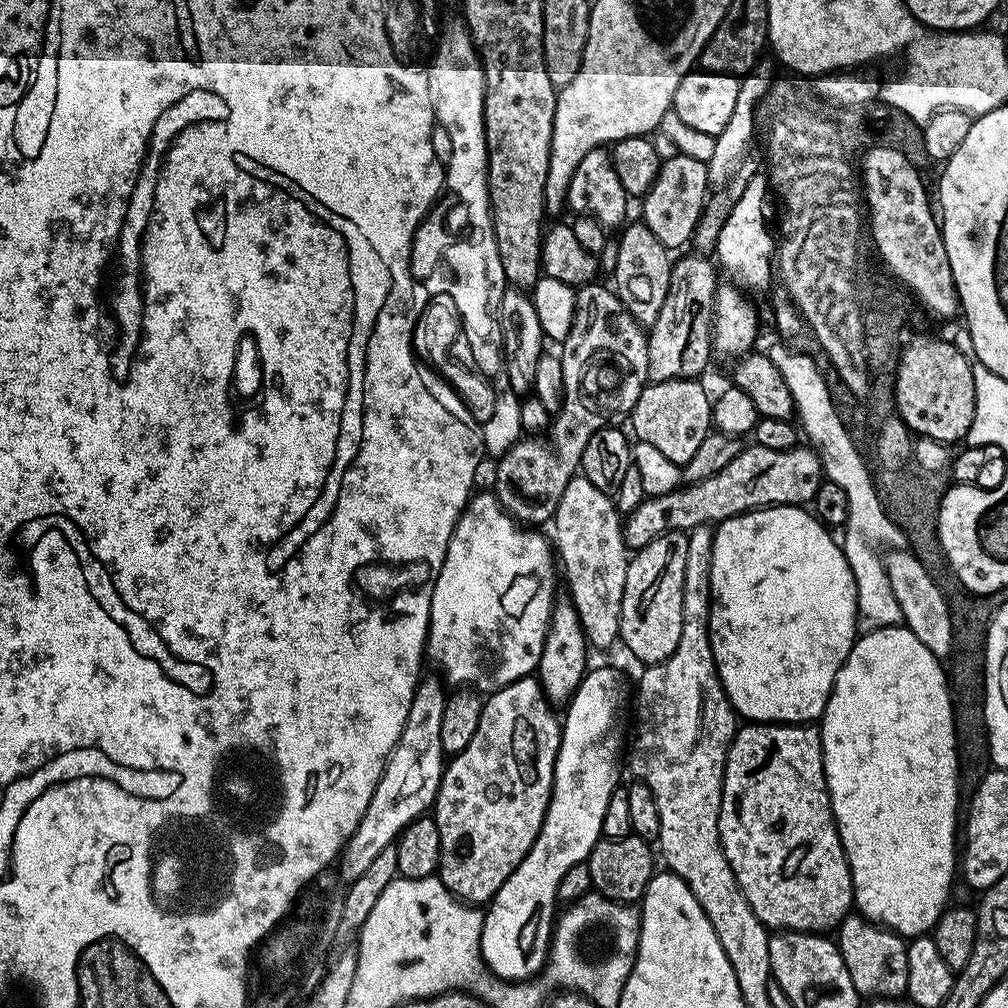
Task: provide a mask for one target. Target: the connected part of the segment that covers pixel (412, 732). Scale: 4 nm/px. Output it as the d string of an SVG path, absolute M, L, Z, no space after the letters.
M425 675L417 684L410 702L410 714L406 714L406 726L402 726L402 734L384 764L384 773L370 798L370 806L366 806L366 814L358 830L354 830L338 857L340 876L345 885L362 878L370 862L374 862L386 846L396 843L396 837L405 826L425 815L435 805L436 792L440 789L446 767L446 754L442 750L442 710L446 691L445 681L437 676Z

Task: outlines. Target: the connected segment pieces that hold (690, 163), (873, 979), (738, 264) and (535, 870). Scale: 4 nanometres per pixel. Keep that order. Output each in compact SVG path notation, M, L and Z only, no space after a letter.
M681 155L663 161L654 186L642 197L643 224L649 227L654 232L654 237L669 250L680 248L684 243L687 245L696 232L700 217L704 214L706 201L709 199L708 191L710 185L705 161Z
M849 914L835 929L834 939L840 947L842 962L846 962L850 982L854 982L854 990L861 998L900 998L907 993L910 966L905 937L880 927L862 915Z
M754 174L748 179L742 194L735 197L731 201L732 208L730 204L727 209L714 249L714 256L719 267L723 271L725 268L733 276L731 279L749 293L762 291L771 282L772 276L774 280L774 240L772 244L768 224L764 221L764 199L767 198L768 192L770 196L767 175Z
M596 668L585 671L582 682L576 687L576 692L572 695L571 700L567 701L566 709L568 713L562 716L562 727L560 729L560 749L556 755L556 765L554 766L554 782L552 783L552 797L548 803L546 810L546 818L540 827L538 838L534 842L534 846L530 846L530 850L526 854L526 858L522 858L522 862L514 870L514 874L510 874L510 878L506 878L506 882L502 882L502 886L497 890L495 896L492 897L484 912L484 925L482 926L482 938L480 939L480 953L488 968L495 976L501 980L509 982L519 982L522 980L533 979L543 969L550 951L550 941L554 935L554 917L558 912L557 888L562 878L565 878L566 872L574 867L575 864L583 864L587 861L588 856L592 852L592 847L602 839L602 818L606 818L606 806L610 803L610 794L614 794L614 790L618 787L616 780L620 776L620 768L616 763L621 763L622 752L620 756L620 747L625 747L626 736L624 740L624 711L630 708L630 684L624 681L624 676L616 668Z

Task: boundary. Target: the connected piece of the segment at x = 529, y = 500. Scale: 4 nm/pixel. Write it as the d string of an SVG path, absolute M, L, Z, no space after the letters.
M593 282L590 284L582 284L576 288L576 314L574 316L574 326L570 330L570 334L562 342L564 352L559 353L560 361L562 362L562 382L564 383L564 401L560 403L559 412L555 413L554 419L550 425L550 437L552 436L552 444L547 444L544 438L521 438L517 444L506 452L504 456L499 457L495 461L496 464L496 488L494 487L494 495L500 502L501 508L512 517L513 520L519 522L524 526L544 526L544 524L553 519L558 510L558 502L562 502L562 494L566 494L566 486L572 481L573 476L577 475L578 469L581 467L581 460L583 458L583 451L586 450L586 444L590 442L590 438L596 431L603 428L615 425L616 420L620 420L629 415L632 407L638 402L638 398L642 394L644 385L649 383L648 379L648 337L645 329L641 327L632 316L630 310L626 308L623 302L613 291L611 287L608 288L601 282Z

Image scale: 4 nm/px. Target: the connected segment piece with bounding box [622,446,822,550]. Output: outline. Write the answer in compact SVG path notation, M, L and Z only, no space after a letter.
M745 447L718 474L697 484L678 487L670 494L645 498L623 521L624 547L639 550L667 532L687 534L694 526L715 525L731 516L743 516L745 512L771 508L774 504L807 505L815 499L821 481L822 461L811 447L790 450Z

